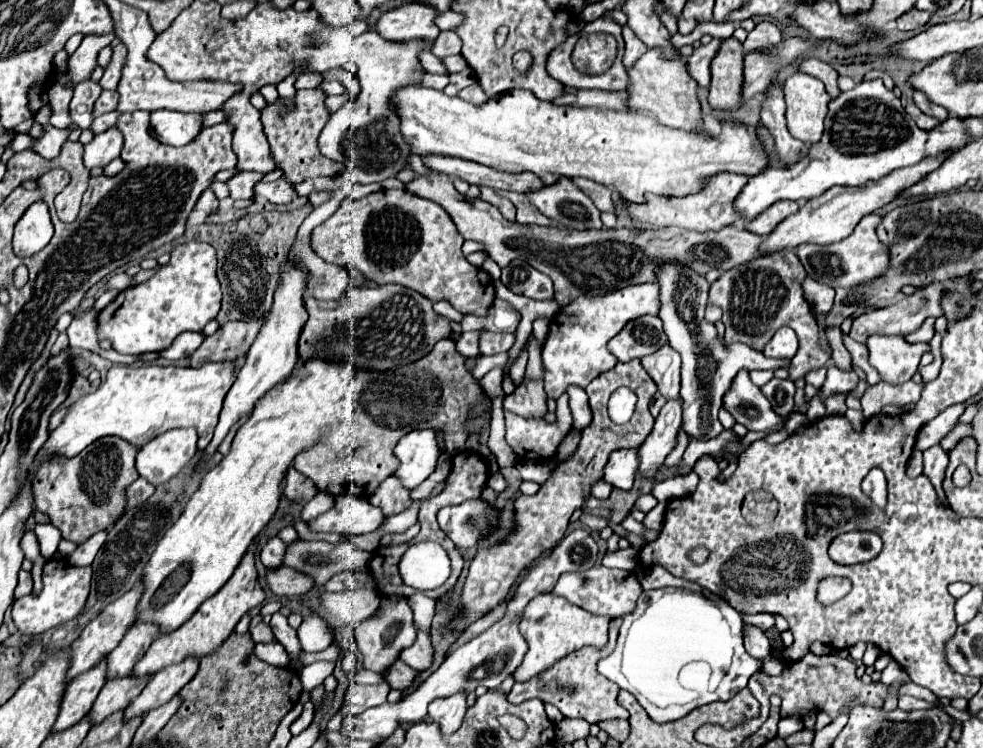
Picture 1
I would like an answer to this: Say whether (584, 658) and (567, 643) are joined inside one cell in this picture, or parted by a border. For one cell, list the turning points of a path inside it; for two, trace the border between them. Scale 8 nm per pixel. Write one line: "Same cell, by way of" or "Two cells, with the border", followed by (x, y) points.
Two cells, with the border (528, 681), (533, 677), (537, 677), (539, 673), (550, 669), (563, 657), (568, 657), (579, 649), (604, 649), (609, 644), (609, 627), (612, 618)

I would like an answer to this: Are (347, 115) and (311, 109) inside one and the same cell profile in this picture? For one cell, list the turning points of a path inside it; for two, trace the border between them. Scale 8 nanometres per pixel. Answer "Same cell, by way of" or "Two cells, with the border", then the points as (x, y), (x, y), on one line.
Two cells, with the border (332, 114), (318, 136), (318, 148), (322, 156), (342, 163), (344, 170)

